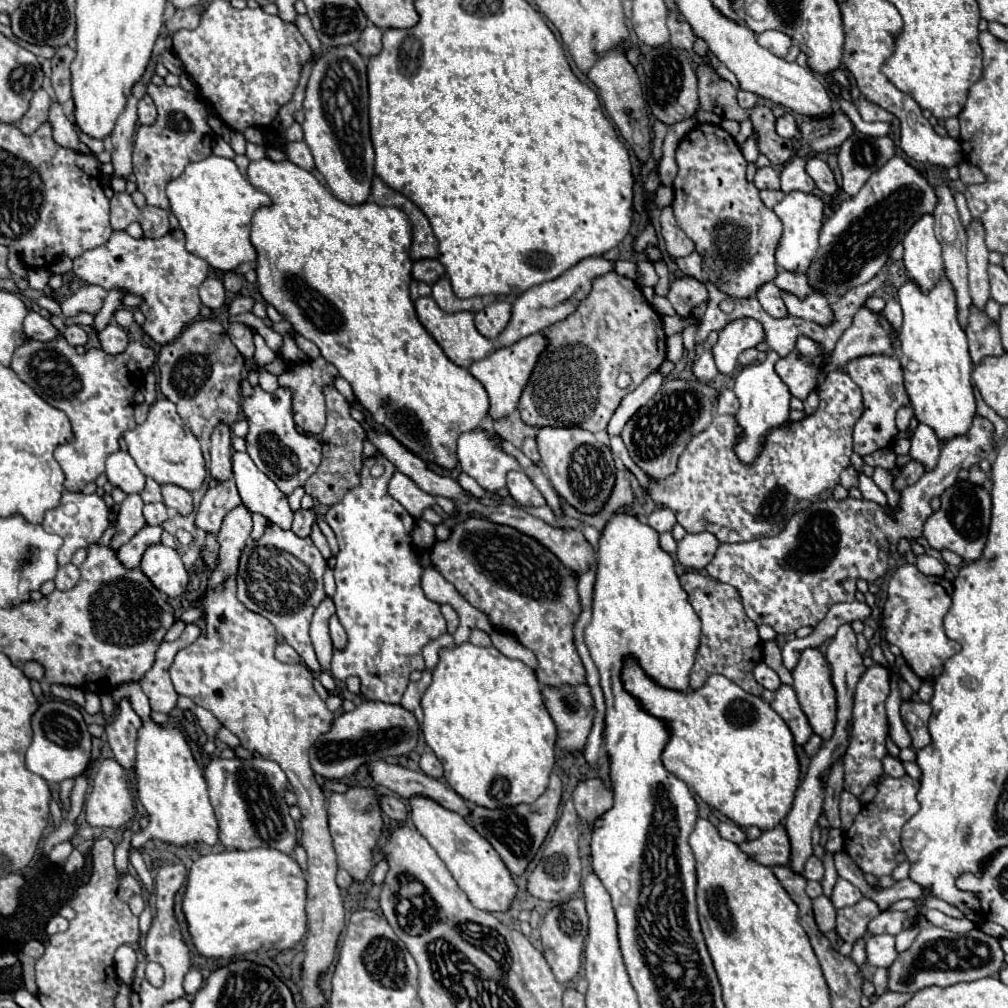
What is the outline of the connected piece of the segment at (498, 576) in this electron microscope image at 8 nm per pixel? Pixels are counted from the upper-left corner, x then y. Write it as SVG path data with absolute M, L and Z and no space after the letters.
M471 516L451 530L447 540L437 540L429 552L433 568L451 582L459 594L477 610L487 614L489 622L497 632L507 632L517 638L525 648L537 656L537 680L543 686L563 686L563 684L585 684L585 666L575 648L573 626L581 614L581 602L577 592L577 576L551 552L541 546L535 538L513 530L511 526L501 526L489 522L485 516Z

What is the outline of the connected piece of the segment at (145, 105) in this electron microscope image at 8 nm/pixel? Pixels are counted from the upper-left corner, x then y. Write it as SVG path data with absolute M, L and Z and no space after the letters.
M143 96L139 100L139 124L143 126L151 126L153 122L157 120L157 110L155 110L155 104L149 96Z

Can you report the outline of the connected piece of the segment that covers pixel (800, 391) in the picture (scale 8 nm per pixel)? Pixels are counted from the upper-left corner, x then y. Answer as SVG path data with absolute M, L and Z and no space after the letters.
M801 336L795 344L795 350L785 358L779 358L775 370L789 386L791 394L799 400L805 400L811 392L819 390L825 362L827 356L823 346L809 336Z

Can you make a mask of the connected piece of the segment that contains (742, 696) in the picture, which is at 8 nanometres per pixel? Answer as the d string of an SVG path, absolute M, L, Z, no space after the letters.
M633 656L623 658L621 682L625 692L637 698L645 712L663 720L667 726L669 740L661 754L663 766L681 778L711 808L719 810L739 826L757 826L761 830L777 826L787 816L793 804L793 794L799 786L799 760L795 754L791 730L787 728L785 720L767 702L763 702L763 698L745 692L721 674L711 674L699 690L669 690L653 682L653 678L641 670Z

